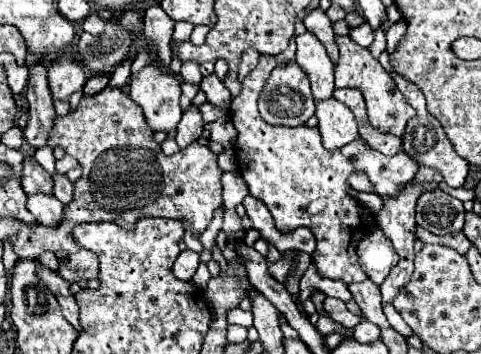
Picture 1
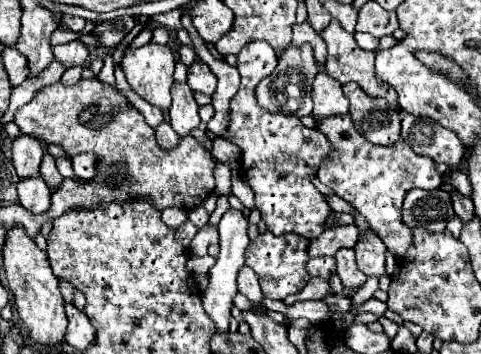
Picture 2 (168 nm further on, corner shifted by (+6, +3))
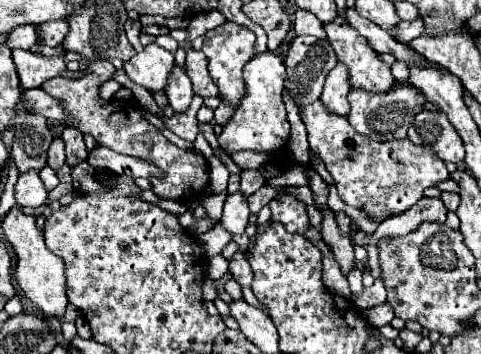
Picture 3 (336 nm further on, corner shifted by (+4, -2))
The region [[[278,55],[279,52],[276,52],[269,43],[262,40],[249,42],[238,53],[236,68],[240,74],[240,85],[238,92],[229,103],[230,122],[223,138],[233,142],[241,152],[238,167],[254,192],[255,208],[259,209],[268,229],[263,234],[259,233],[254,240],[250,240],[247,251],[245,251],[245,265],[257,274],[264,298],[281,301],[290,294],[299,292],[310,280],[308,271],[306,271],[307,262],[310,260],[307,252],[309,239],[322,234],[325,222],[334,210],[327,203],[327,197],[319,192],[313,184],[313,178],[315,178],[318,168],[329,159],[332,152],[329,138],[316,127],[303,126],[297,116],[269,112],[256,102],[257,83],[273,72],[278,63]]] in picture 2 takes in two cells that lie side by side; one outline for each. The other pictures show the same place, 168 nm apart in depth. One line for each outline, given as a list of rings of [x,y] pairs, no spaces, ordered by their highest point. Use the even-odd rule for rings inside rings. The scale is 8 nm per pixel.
[[[251,41],[237,55],[237,71],[240,74],[238,92],[230,100],[230,122],[223,138],[239,148],[238,167],[255,195],[255,208],[259,209],[268,232],[277,235],[294,233],[312,239],[322,234],[327,218],[334,210],[313,184],[318,168],[329,159],[332,144],[318,128],[303,126],[297,116],[273,113],[256,102],[258,82],[269,76],[277,66],[279,52],[269,43]]]
[[[266,231],[250,240],[247,251],[245,251],[245,265],[257,274],[261,291],[264,298],[273,300],[284,300],[290,294],[296,294],[310,280],[306,271],[307,262],[310,260],[307,247],[309,239],[294,233],[277,235]]]

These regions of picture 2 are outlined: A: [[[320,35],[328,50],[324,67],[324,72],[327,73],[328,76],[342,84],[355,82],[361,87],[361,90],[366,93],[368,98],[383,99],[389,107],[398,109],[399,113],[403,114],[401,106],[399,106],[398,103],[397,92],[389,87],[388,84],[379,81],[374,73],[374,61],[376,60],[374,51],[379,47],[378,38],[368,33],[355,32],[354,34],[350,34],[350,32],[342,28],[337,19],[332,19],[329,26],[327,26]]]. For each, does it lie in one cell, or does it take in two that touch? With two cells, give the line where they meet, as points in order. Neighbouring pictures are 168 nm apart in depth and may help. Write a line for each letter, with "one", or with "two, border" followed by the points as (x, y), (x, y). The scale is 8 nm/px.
A: two, border (353, 34), (354, 40), (361, 48), (373, 51)

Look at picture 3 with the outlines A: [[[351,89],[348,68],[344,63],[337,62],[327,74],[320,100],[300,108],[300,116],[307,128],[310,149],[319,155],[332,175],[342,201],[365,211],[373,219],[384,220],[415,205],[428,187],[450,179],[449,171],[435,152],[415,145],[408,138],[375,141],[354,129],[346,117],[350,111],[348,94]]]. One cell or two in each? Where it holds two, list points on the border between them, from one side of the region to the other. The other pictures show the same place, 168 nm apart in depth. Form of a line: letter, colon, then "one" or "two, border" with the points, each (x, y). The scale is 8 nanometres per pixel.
A: two, border (320, 99), (332, 112), (345, 116)

